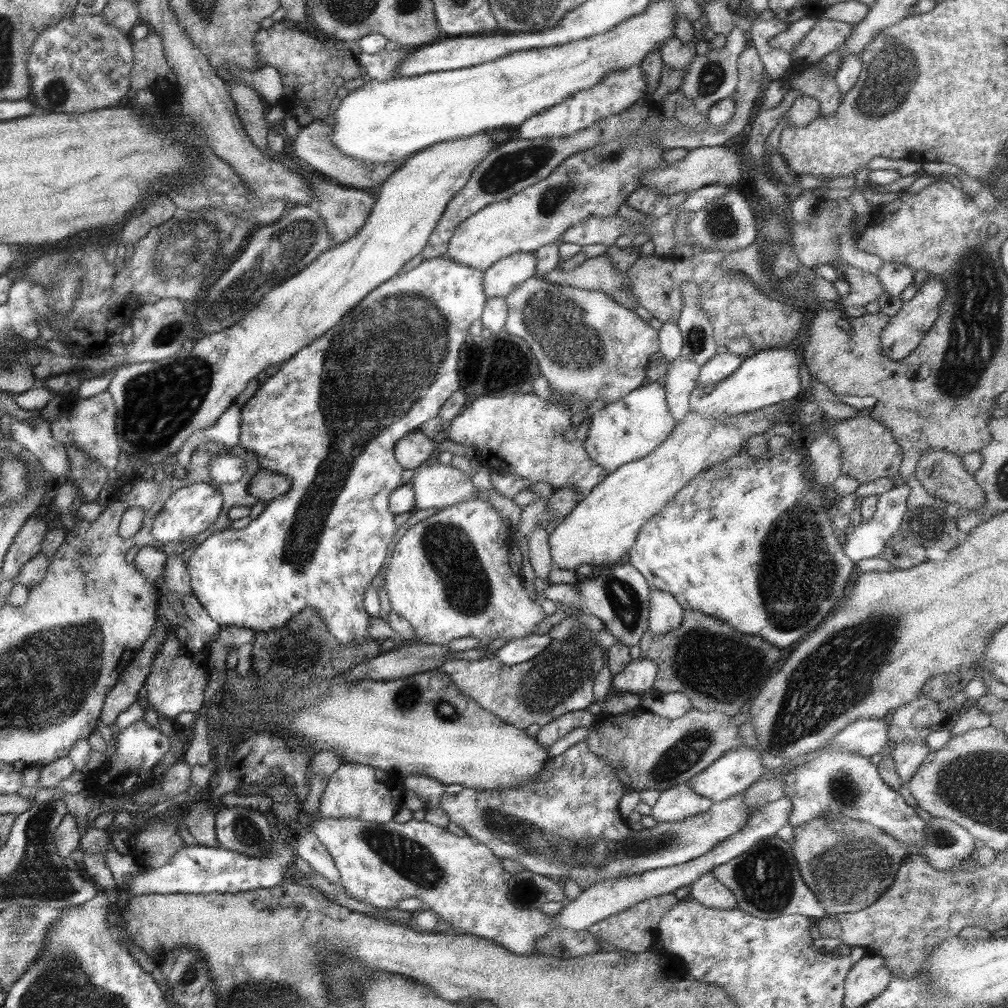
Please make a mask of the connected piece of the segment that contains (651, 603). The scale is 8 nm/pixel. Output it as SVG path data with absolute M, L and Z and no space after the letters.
M653 590L648 596L647 630L663 634L675 630L683 618L684 610L667 592Z

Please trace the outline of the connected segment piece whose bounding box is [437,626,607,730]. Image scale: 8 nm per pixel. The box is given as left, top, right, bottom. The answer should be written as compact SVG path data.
M579 626L579 633L568 640L552 640L545 650L536 654L524 663L505 666L495 657L489 659L482 657L475 661L462 659L447 660L437 669L450 677L451 682L459 693L471 698L479 707L497 716L505 724L524 730L531 724L547 724L558 716L583 710L592 702L592 684L594 676L603 667L602 653L607 651L601 649L594 641L595 636L585 636L585 628Z

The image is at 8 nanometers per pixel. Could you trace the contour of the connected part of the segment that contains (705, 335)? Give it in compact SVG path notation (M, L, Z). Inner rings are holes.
M681 282L679 292L682 307L674 322L682 336L679 355L683 360L690 360L697 366L703 366L718 351L712 337L712 328L707 317L697 306L699 296L697 286L693 282Z

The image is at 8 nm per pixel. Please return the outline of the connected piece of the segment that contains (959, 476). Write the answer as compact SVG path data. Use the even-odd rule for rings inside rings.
M928 448L922 452L917 461L914 477L920 482L927 494L933 496L938 503L955 504L964 510L975 510L984 505L985 497L981 487L976 483L975 476L969 474L958 456L944 450Z

